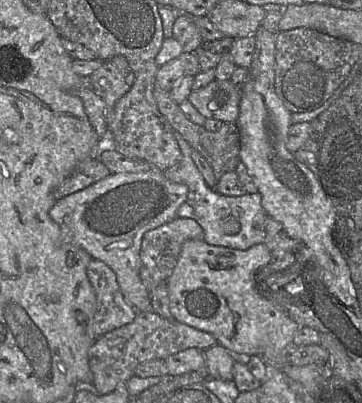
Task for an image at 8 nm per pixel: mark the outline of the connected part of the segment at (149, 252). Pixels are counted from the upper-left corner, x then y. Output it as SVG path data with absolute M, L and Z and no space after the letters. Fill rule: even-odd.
M177 217L157 228L147 231L142 238L140 247L140 278L146 289L150 292L161 283L166 283L172 274L182 244L187 240L204 240L204 231L198 222L191 218Z

